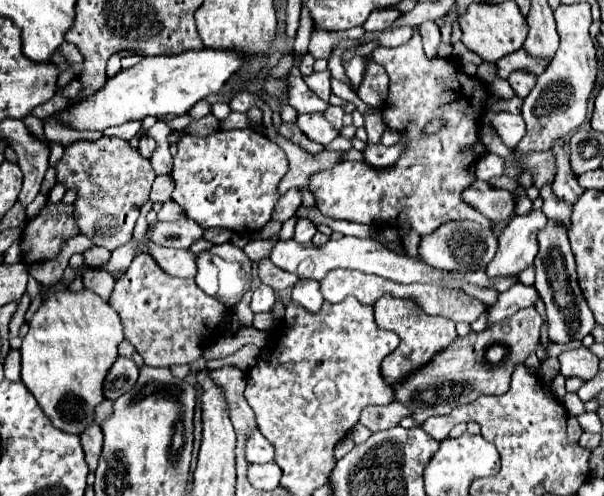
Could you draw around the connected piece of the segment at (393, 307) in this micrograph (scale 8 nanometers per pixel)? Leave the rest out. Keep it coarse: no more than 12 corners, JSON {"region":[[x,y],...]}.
{"region":[[385,294],[379,328],[401,338],[383,360],[391,386],[457,338],[453,320]]}

